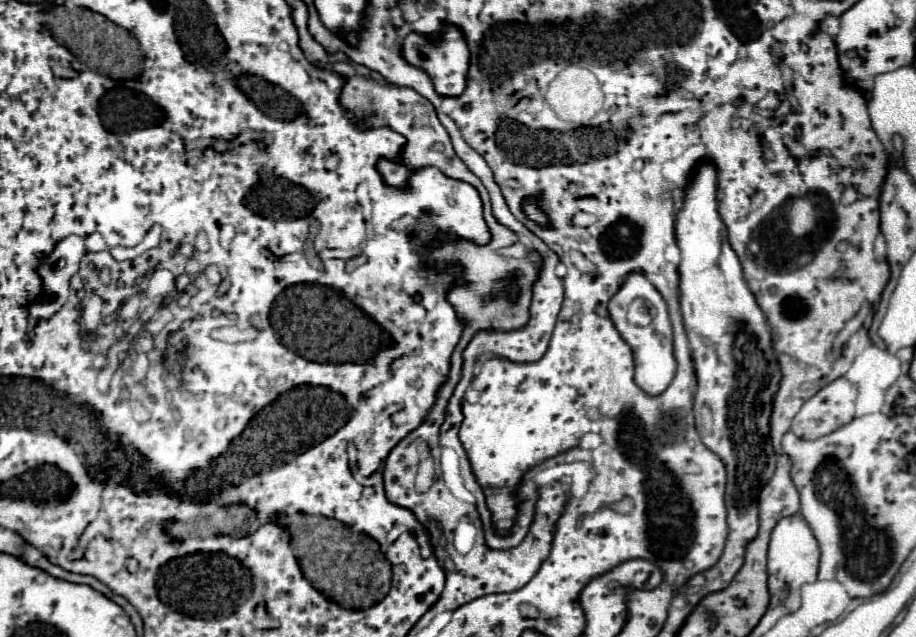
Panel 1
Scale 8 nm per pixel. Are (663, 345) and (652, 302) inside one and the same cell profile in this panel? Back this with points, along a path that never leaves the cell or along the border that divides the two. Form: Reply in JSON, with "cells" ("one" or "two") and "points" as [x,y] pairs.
{"cells":"one","points":[[661,322]]}

